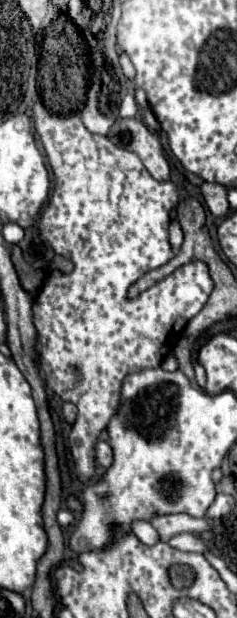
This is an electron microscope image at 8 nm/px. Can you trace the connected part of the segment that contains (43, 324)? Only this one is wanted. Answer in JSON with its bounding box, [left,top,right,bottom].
[32,102,214,482]

